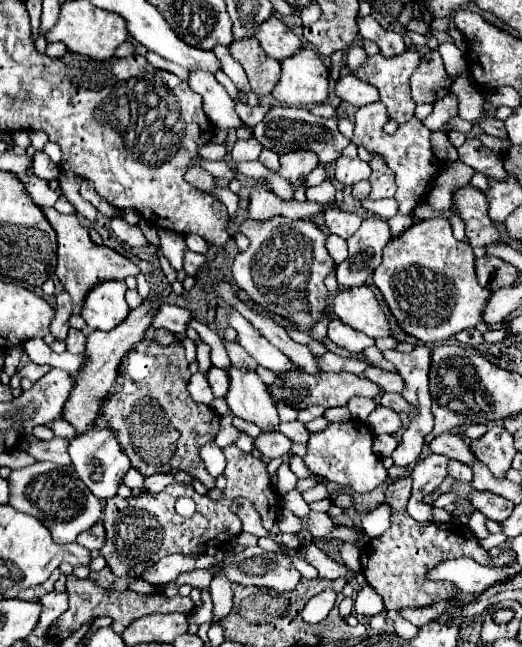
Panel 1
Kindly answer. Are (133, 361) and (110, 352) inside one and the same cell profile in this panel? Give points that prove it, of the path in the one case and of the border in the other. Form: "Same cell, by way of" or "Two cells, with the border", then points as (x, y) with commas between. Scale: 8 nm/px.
Two cells, with the border (115, 384), (122, 356), (127, 355), (135, 346), (135, 343), (138, 343), (138, 340), (146, 339), (147, 337)

